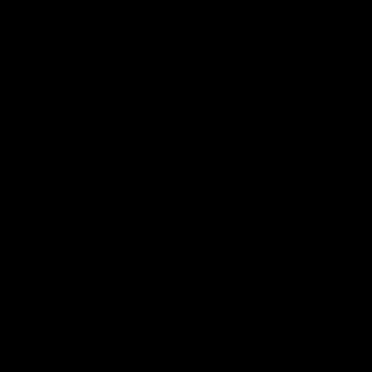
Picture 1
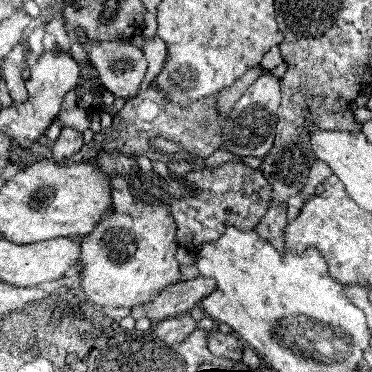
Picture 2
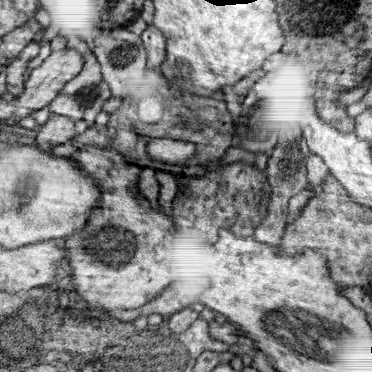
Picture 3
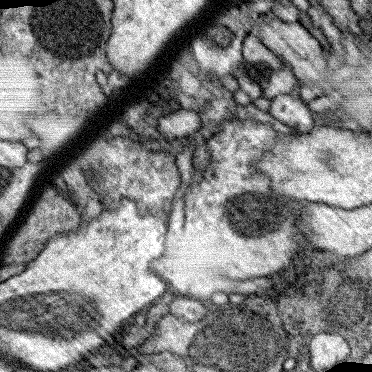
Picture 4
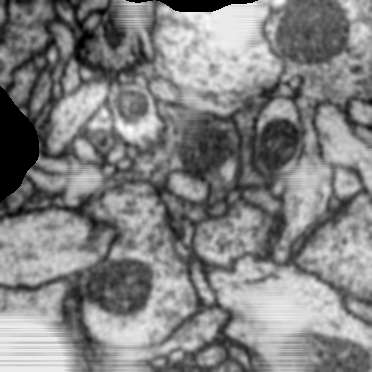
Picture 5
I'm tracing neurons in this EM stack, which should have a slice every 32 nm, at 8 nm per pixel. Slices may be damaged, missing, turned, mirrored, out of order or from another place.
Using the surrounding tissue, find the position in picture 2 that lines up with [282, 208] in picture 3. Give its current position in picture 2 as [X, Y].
[281, 202]

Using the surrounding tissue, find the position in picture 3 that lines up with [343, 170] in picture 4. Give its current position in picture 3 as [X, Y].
[13, 201]

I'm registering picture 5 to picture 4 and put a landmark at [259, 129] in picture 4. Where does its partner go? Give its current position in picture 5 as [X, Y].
[116, 195]

